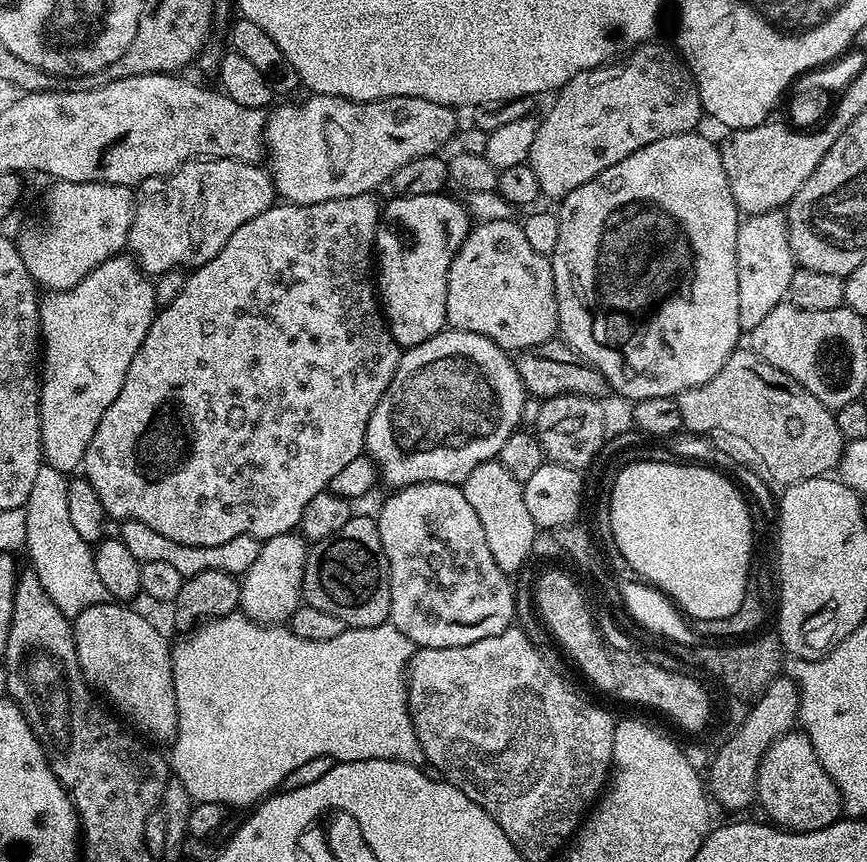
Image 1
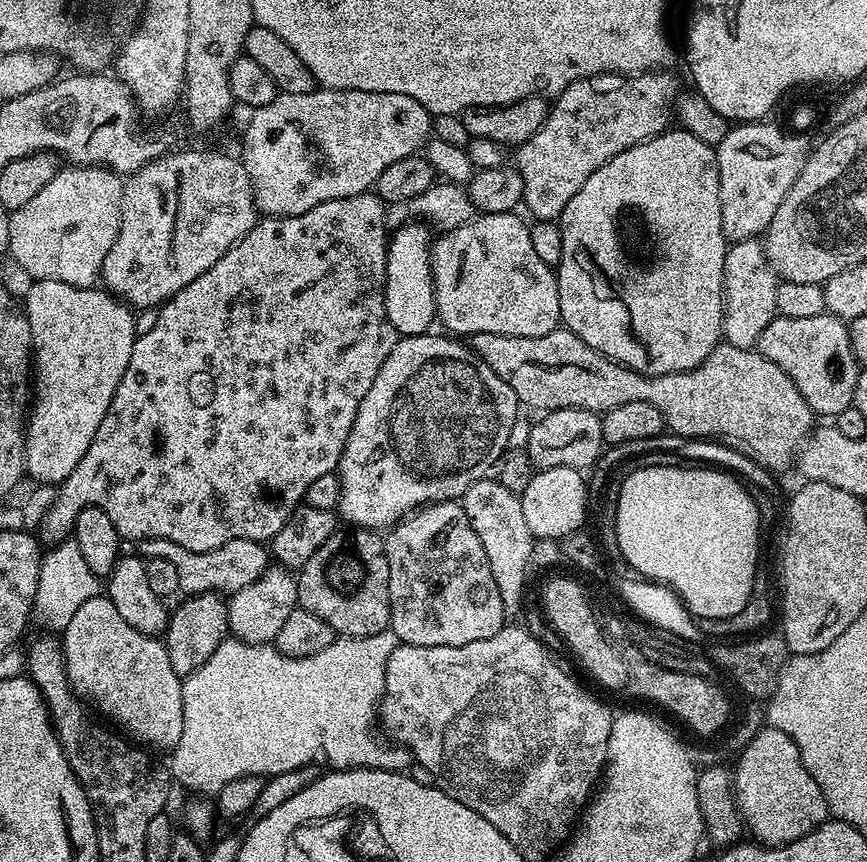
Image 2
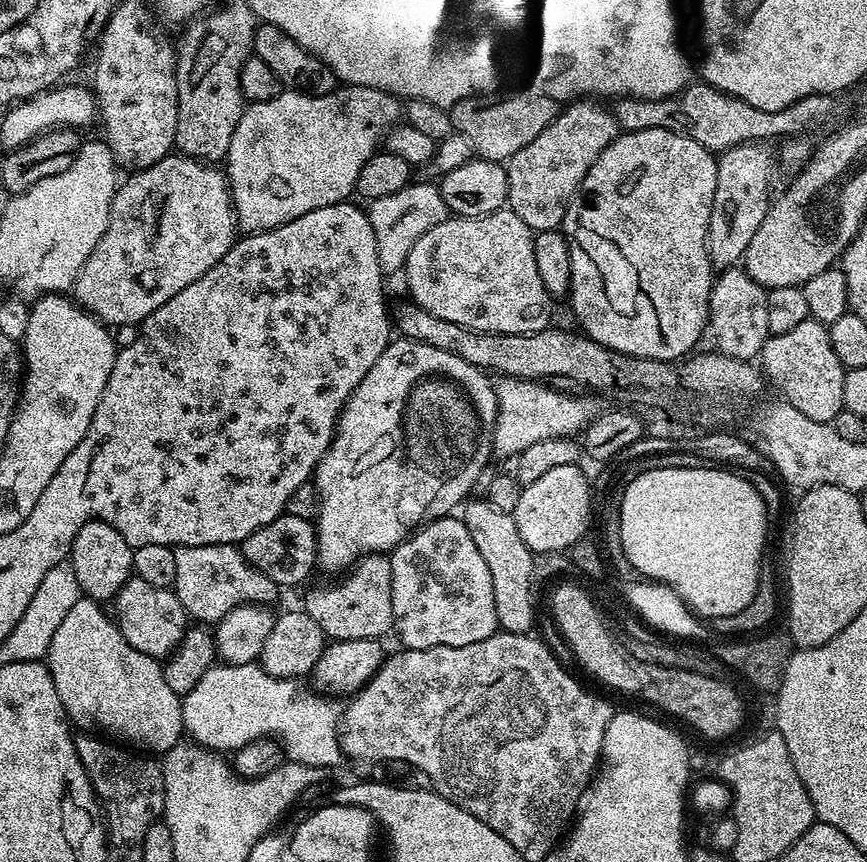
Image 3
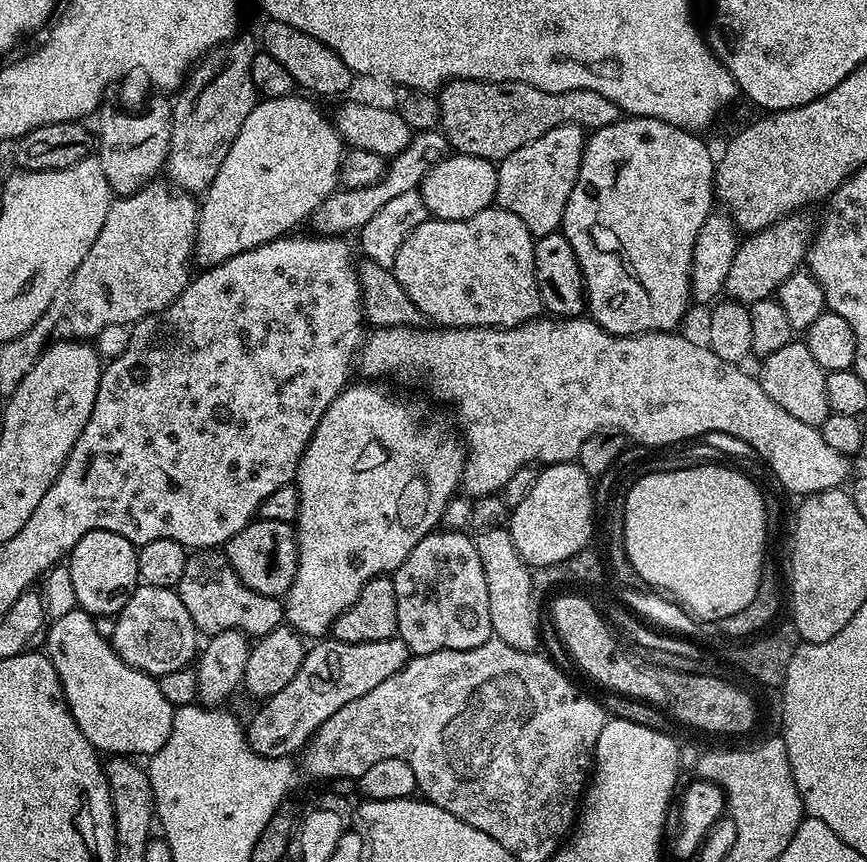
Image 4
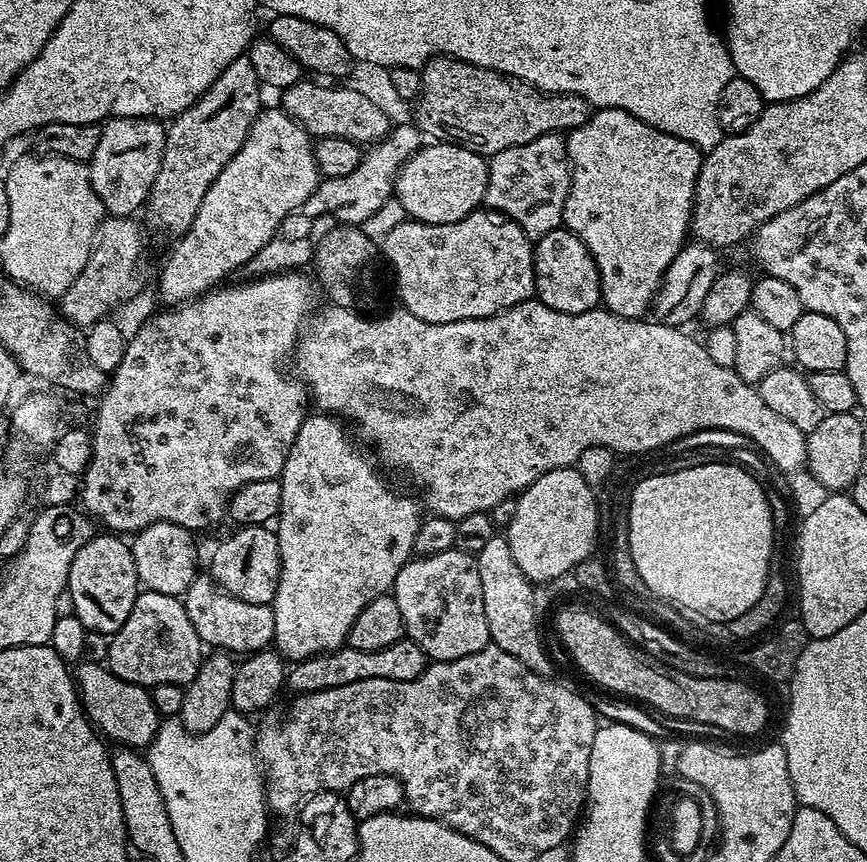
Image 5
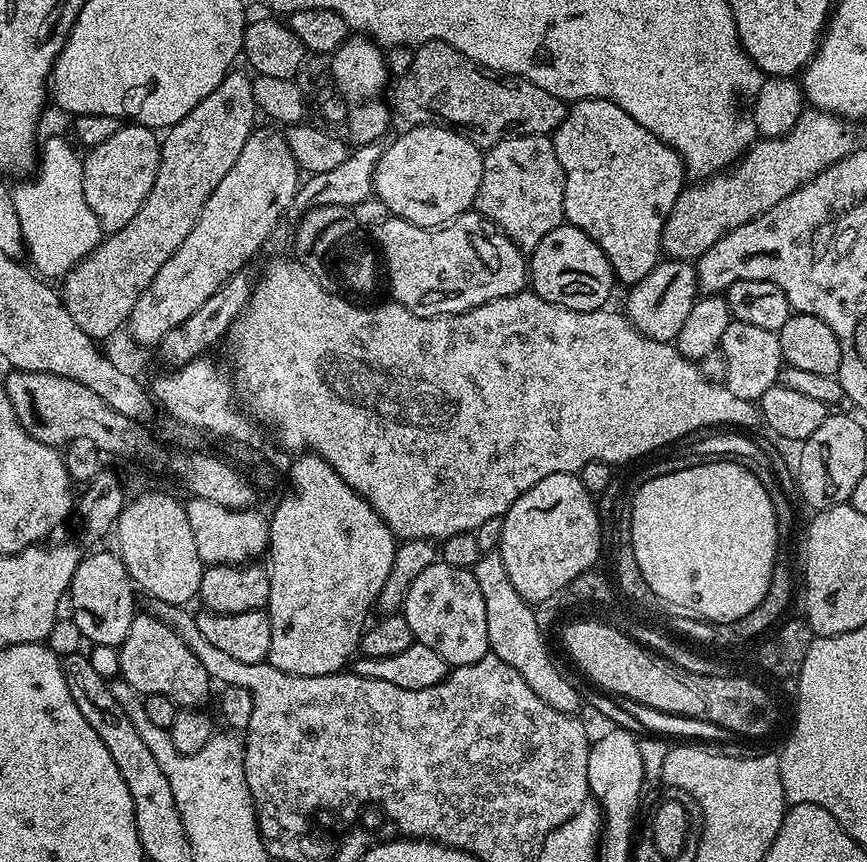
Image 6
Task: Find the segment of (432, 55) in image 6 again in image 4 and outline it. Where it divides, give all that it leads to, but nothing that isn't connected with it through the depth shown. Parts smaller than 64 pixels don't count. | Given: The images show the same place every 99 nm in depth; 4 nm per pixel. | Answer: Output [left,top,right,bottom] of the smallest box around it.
[439,80,622,162]

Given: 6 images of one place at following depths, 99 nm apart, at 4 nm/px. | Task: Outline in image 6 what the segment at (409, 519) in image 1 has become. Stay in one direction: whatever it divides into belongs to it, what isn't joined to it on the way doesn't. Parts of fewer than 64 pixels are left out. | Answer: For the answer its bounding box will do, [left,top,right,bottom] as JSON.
[402,562,489,666]

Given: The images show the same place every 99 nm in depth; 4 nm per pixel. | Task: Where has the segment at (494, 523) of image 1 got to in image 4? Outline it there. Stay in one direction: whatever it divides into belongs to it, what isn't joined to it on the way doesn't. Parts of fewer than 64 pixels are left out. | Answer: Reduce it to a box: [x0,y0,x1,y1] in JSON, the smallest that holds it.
[475,527,541,652]

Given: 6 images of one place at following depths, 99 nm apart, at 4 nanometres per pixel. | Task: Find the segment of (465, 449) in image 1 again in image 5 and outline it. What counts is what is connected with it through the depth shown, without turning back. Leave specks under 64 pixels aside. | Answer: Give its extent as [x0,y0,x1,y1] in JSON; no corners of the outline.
[271,414,422,662]

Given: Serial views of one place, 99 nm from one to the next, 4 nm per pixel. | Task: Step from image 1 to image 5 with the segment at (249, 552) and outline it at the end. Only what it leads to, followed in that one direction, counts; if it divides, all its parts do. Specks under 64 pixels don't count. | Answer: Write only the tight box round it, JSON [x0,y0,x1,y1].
[183,574,275,654]

